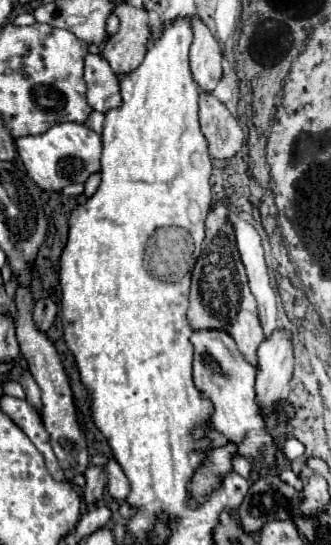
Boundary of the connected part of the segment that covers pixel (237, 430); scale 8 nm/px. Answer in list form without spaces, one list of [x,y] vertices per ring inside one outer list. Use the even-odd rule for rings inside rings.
[[[198,331],[190,341],[194,345],[194,383],[196,389],[214,405],[214,429],[232,441],[242,457],[262,457],[268,469],[276,467],[278,447],[266,429],[262,409],[256,401],[256,367],[240,355],[234,339],[224,331]]]

